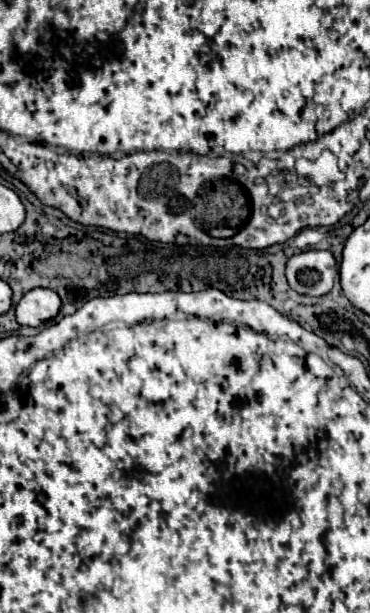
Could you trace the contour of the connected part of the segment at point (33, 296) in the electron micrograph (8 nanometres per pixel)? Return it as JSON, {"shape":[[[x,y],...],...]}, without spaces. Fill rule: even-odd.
{"shape":[[[38,287],[38,289],[28,291],[20,299],[20,303],[16,305],[16,319],[20,325],[38,327],[38,325],[54,319],[58,315],[60,307],[62,307],[62,301],[56,291]]]}

